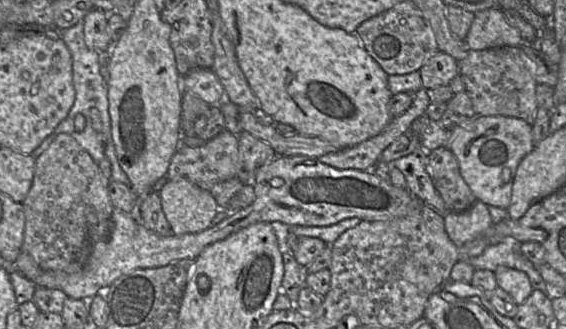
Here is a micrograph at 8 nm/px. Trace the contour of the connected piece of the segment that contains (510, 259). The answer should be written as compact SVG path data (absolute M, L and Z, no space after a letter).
M507 237L502 242L487 247L484 252L465 261L473 266L475 270L488 269L494 272L499 266L515 269L526 273L531 286L548 294L548 286L531 261L529 261L521 249L522 242Z

